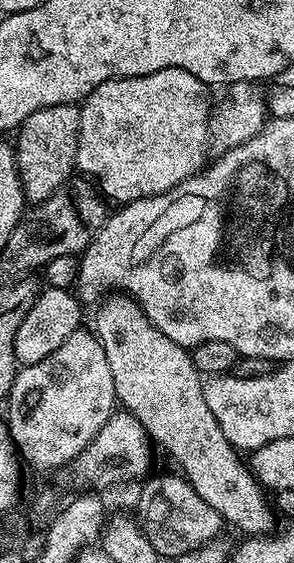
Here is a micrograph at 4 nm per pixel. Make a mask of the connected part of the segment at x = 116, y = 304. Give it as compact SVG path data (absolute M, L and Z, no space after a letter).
M127 295L105 296L96 311L94 332L110 362L117 402L142 423L159 448L161 445L176 460L184 480L218 511L221 522L229 521L234 528L241 529L241 534L250 537L271 534L277 528L277 514L269 498L268 501L264 498L264 486L256 480L251 468L240 462L241 454L222 435L218 419L206 407L204 381L194 367L191 352L162 335Z

